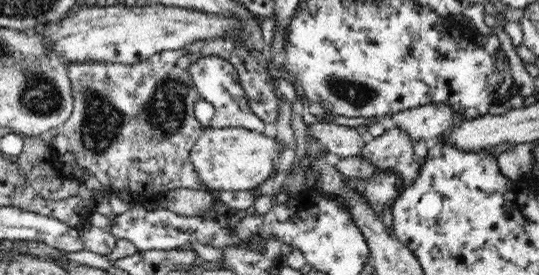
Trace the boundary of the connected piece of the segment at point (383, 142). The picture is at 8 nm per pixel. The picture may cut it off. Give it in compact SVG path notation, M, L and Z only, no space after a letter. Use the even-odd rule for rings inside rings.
M392 126L385 130L380 137L368 138L358 156L368 160L379 171L393 169L401 177L404 187L408 186L420 173L421 163L414 159L416 143L402 128Z

